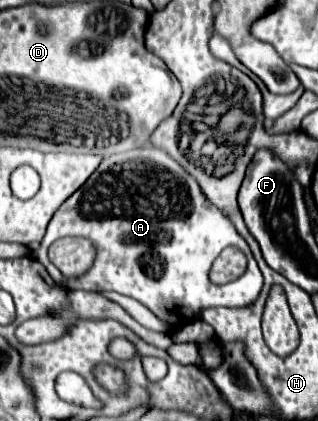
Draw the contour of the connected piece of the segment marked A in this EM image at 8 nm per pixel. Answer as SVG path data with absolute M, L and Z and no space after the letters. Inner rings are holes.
M142 147L142 149L132 149L126 153L106 157L100 163L100 167L96 169L96 173L92 173L90 179L60 205L60 209L54 213L52 221L48 223L46 235L40 243L40 249L36 249L32 253L34 259L38 259L48 269L48 273L54 277L54 281L64 281L64 277L50 263L48 247L56 239L66 237L66 235L88 237L96 243L96 249L98 249L94 267L80 279L68 281L70 289L116 291L116 293L128 295L128 297L140 301L142 305L146 305L156 317L168 321L172 329L178 329L184 323L190 323L194 319L194 313L200 309L248 307L258 299L262 285L264 285L264 277L252 257L248 243L238 235L234 225L214 205L208 203L208 199L202 195L200 187L190 177L190 173L186 169L182 169L180 165L176 165L176 161L172 161L172 157L168 157L160 149ZM226 247L238 247L248 259L248 269L236 281L230 281L226 285L214 285L210 281L208 273L210 273L214 259Z

